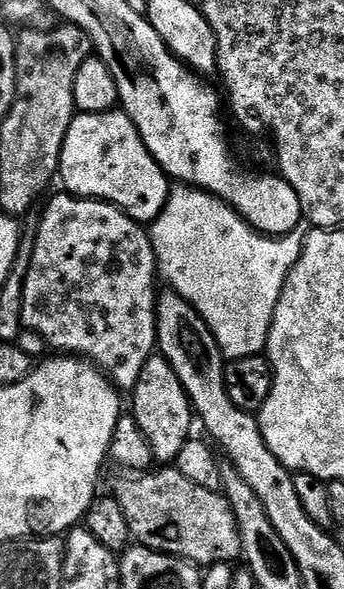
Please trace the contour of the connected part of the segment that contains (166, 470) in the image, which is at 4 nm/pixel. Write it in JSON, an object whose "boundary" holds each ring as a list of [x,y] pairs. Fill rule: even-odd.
{"boundary":[[[165,465],[136,477],[129,477],[125,488],[116,492],[115,498],[123,509],[123,517],[127,517],[133,539],[140,546],[162,551],[165,555],[175,555],[179,559],[188,559],[190,563],[196,563],[202,568],[209,567],[212,563],[233,563],[241,559],[239,525],[224,494],[221,491],[202,489],[192,481],[187,481],[187,477],[183,477],[183,473],[179,473],[176,466]]]}

